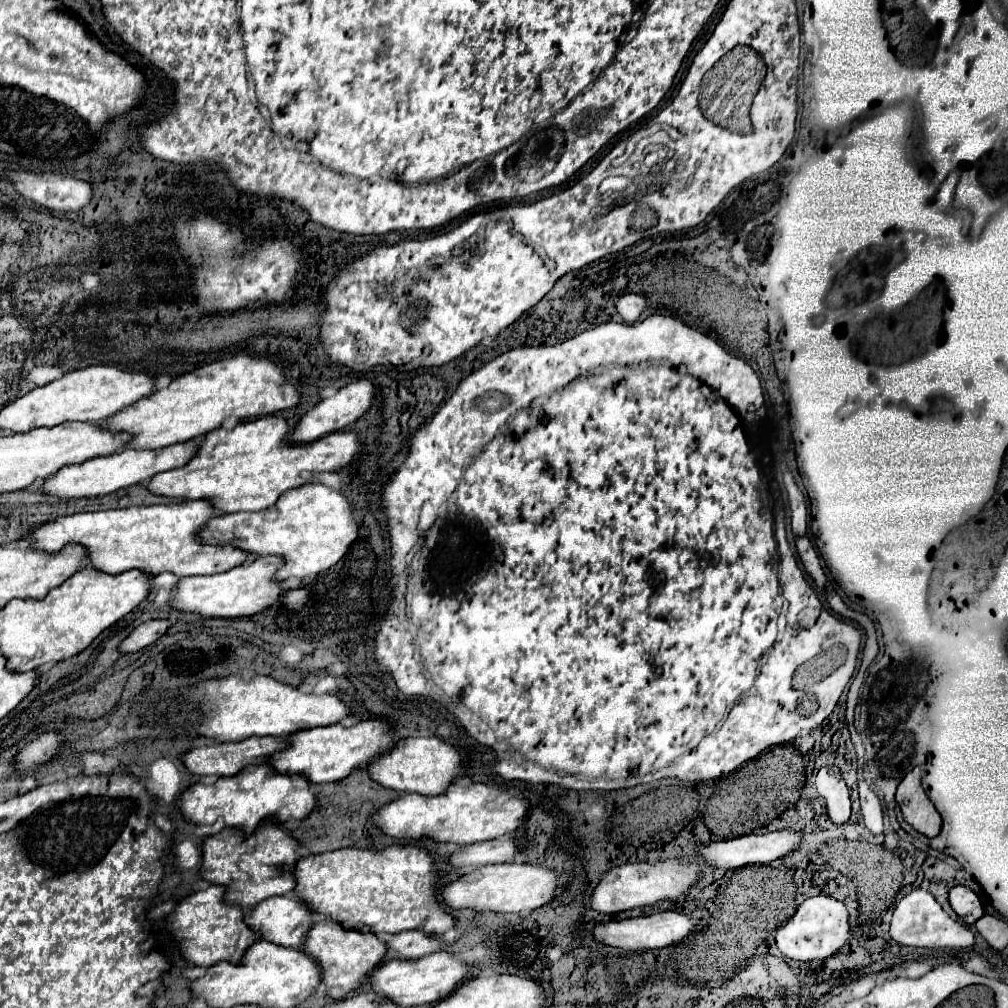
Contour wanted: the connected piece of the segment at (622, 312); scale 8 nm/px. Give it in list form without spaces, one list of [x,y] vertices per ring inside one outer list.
[[[623,294],[617,302],[615,302],[615,308],[619,312],[619,316],[625,320],[625,322],[635,322],[639,318],[639,314],[643,312],[645,308],[645,298],[641,294]]]

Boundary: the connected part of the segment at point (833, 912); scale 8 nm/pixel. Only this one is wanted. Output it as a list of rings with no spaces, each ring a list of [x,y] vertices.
[[[815,896],[815,898],[807,898],[797,908],[797,912],[783,926],[777,928],[775,944],[781,950],[781,954],[791,960],[801,960],[801,962],[815,960],[815,958],[825,960],[833,956],[841,946],[845,946],[849,938],[853,938],[853,934],[855,934],[855,928],[851,928],[849,924],[845,904],[835,898]]]

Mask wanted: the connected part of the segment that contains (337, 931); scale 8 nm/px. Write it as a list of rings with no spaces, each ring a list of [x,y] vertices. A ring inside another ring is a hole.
[[[315,918],[299,950],[303,950],[321,966],[321,984],[325,986],[325,992],[335,1000],[349,996],[355,988],[359,988],[369,972],[381,964],[387,952],[385,944],[375,934],[345,930],[339,922],[333,922],[329,918]]]

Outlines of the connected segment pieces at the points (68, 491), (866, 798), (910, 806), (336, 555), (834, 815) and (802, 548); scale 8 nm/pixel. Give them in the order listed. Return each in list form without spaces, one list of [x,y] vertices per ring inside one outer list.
[[[197,440],[173,444],[173,446],[167,446],[167,448],[161,448],[161,450],[129,450],[127,448],[123,452],[115,452],[111,456],[91,458],[83,464],[63,466],[59,472],[55,472],[55,474],[51,474],[43,480],[39,492],[55,496],[55,498],[63,498],[63,500],[105,496],[105,494],[111,494],[115,490],[147,482],[151,476],[155,476],[159,472],[179,468],[179,466],[185,464],[185,460],[189,460],[193,456],[193,452],[197,452]]]
[[[861,770],[861,776],[859,776],[859,802],[861,802],[861,814],[863,814],[865,826],[873,834],[881,834],[883,832],[883,808],[881,808],[879,798],[865,784],[863,770]]]
[[[913,768],[897,786],[897,804],[905,822],[927,838],[935,838],[941,830],[941,816],[921,788],[921,768]]]
[[[303,484],[301,488],[283,492],[273,506],[259,512],[215,514],[199,530],[199,540],[203,544],[229,544],[247,554],[283,558],[283,566],[273,576],[277,582],[323,574],[343,558],[355,538],[357,524],[347,498],[323,484]]]
[[[835,766],[821,768],[817,774],[815,788],[819,796],[825,798],[825,810],[833,824],[847,824],[851,818],[851,802],[849,790],[845,786],[843,776]]]
[[[805,536],[797,538],[797,554],[799,554],[807,574],[813,578],[813,582],[819,588],[825,588],[825,574],[823,574],[823,568],[819,566],[819,556],[817,556],[817,552],[813,550],[811,542]]]

